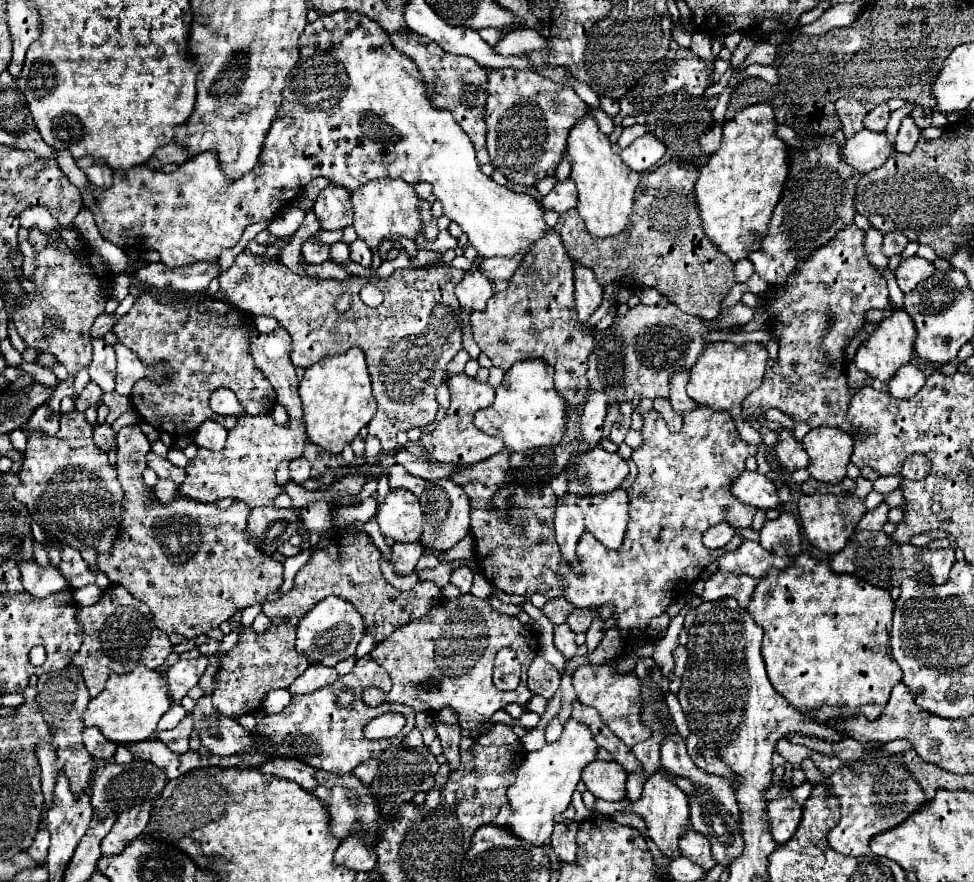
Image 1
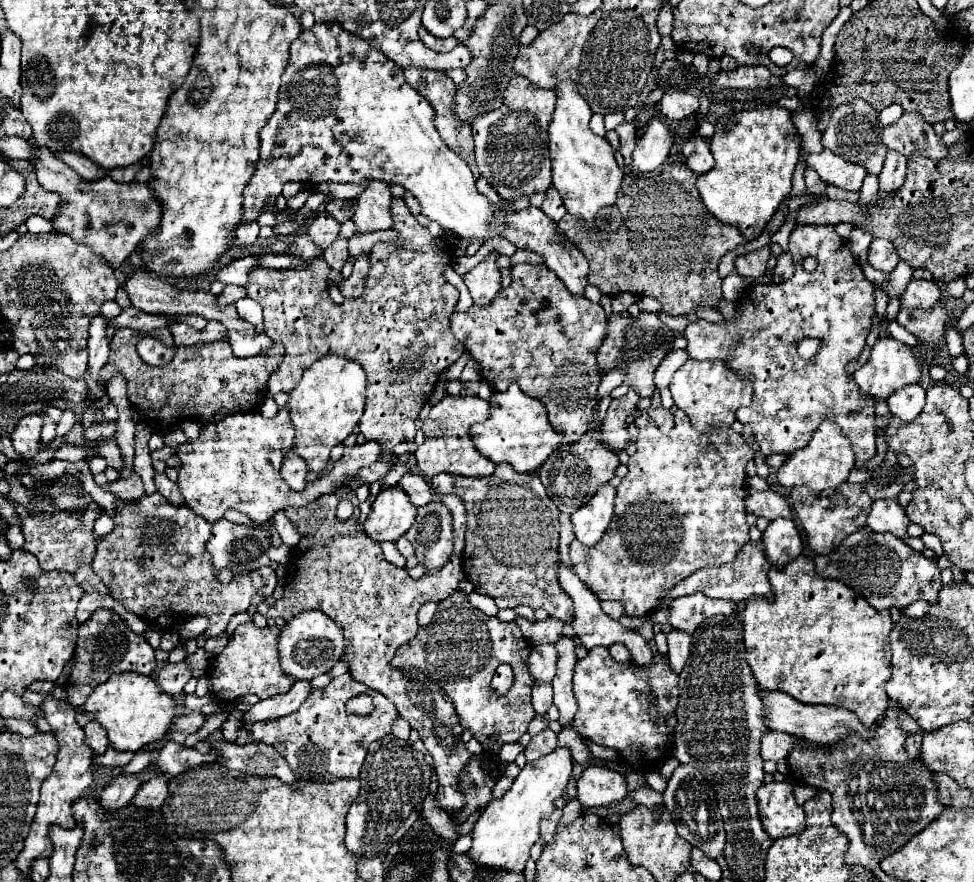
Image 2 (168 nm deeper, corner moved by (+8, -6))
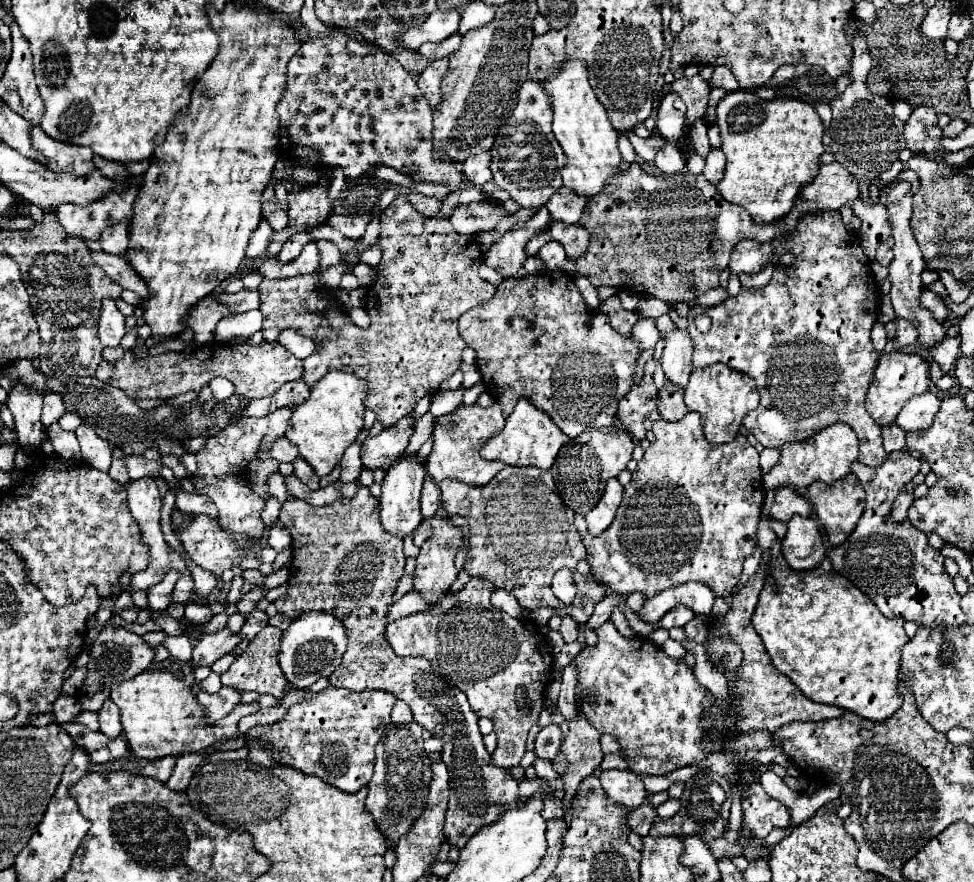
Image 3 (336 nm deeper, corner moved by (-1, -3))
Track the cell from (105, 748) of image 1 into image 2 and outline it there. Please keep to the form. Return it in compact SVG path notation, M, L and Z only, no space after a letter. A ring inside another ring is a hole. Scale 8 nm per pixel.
M93 719L83 729L85 729L85 737L87 737L87 743L91 745L93 753L97 753L97 755L105 753L105 749L109 747L109 739L107 739L107 731L101 727L101 723Z

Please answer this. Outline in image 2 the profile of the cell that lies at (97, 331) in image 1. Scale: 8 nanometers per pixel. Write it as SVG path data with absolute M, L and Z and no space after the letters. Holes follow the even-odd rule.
M131 305L131 307L123 309L119 317L111 319L109 325L115 325L119 329L129 327L129 329L139 329L139 331L153 331L153 329L159 329L159 327L169 327L173 321L175 321L175 317L151 315L151 313L145 313L145 311Z

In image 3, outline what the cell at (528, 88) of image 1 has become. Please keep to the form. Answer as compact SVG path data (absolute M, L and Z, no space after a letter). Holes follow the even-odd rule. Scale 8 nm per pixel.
M524 82L524 88L520 88L516 96L516 108L504 122L504 128L500 128L500 134L496 134L490 154L494 182L498 188L506 190L510 198L516 200L522 208L544 206L548 196L552 196L562 186L560 170L566 164L566 156L552 136L552 104L548 100L548 92L544 92L542 82Z

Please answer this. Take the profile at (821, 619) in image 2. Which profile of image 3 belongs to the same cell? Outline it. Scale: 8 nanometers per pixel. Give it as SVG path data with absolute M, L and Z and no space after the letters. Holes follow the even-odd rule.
M782 556L772 560L772 580L764 584L752 616L752 626L762 638L772 664L786 674L806 698L840 706L872 722L888 720L902 704L898 696L900 650L910 640L902 624L904 620L900 618L886 618L864 592L834 572L828 558L824 558L820 566L804 572L788 568Z

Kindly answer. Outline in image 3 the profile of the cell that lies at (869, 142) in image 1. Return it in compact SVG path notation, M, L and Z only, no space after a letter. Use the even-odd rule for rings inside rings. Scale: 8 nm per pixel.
M840 162L820 164L818 174L800 192L802 198L812 200L820 210L838 210L846 202L860 196L860 184Z

